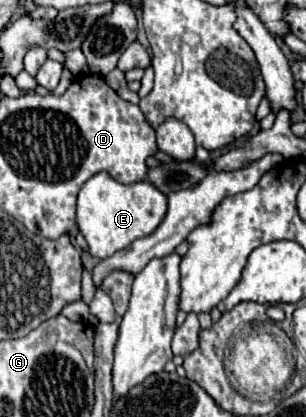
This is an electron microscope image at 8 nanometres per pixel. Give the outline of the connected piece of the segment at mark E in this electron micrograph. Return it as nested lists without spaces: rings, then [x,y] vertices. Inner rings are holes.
[[[105,171],[93,175],[81,187],[77,197],[77,227],[89,245],[89,253],[97,259],[107,259],[129,247],[135,239],[151,235],[163,221],[165,213],[167,197],[151,181],[123,185]]]

